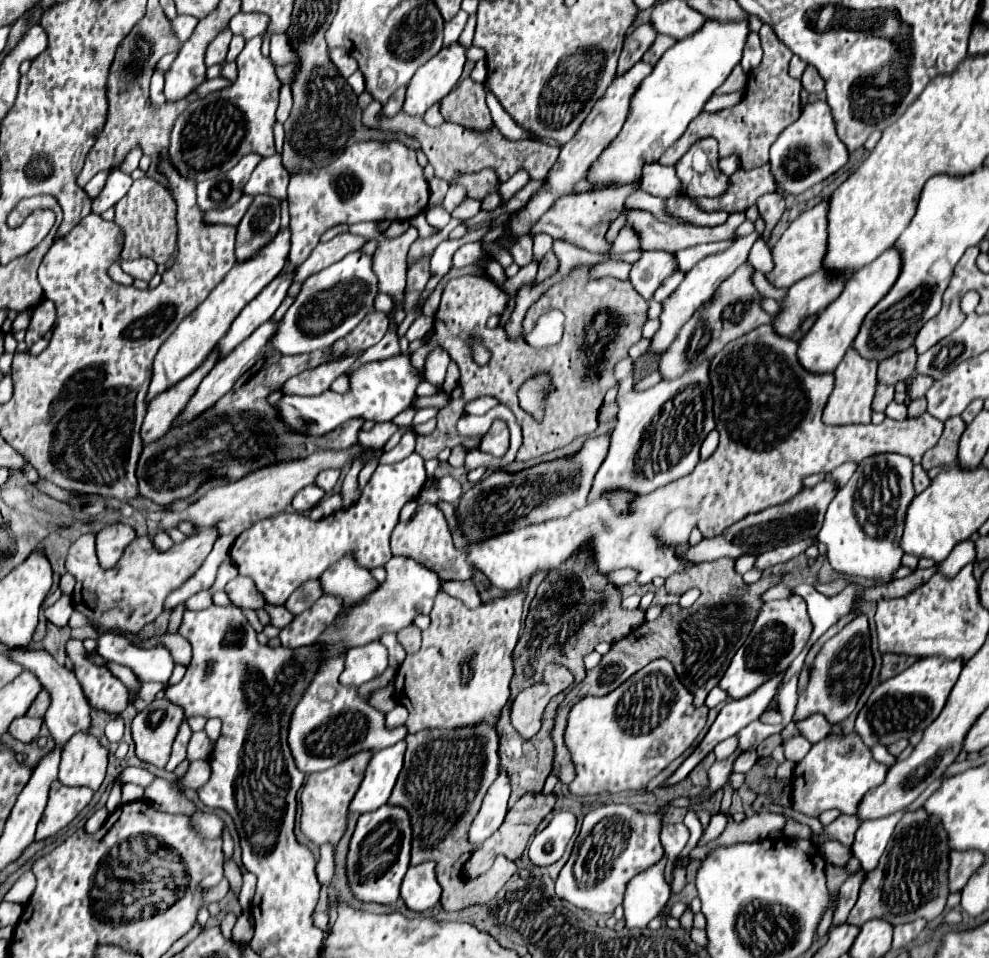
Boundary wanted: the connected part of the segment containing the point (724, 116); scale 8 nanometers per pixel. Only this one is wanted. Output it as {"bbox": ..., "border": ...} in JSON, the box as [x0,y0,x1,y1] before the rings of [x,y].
{"bbox":[660,23,802,170],"border":[[[766,23],[760,29],[760,41],[764,49],[764,59],[756,69],[752,69],[742,101],[736,107],[722,109],[716,113],[702,111],[698,117],[694,117],[682,139],[670,145],[670,149],[666,149],[666,153],[660,157],[662,165],[674,165],[682,157],[682,153],[686,153],[686,149],[702,137],[716,137],[720,145],[720,157],[736,153],[745,170],[756,169],[768,163],[770,145],[776,141],[776,137],[786,125],[800,117],[802,83],[800,79],[792,79],[788,75],[788,63],[792,59],[792,53],[790,49],[786,49],[786,45],[782,45],[782,41],[778,41],[778,35]]]}

